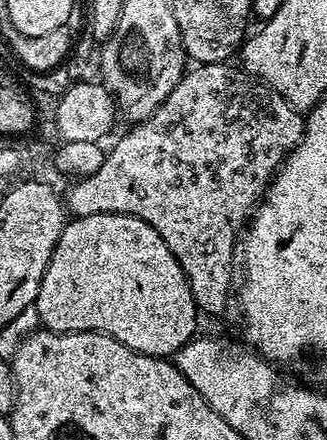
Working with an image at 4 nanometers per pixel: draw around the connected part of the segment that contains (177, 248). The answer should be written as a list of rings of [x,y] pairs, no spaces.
[[[233,63],[224,64],[199,64],[191,67],[183,75],[182,81],[168,94],[168,98],[147,120],[137,121],[133,125],[131,132],[126,132],[118,140],[118,145],[114,149],[106,152],[104,162],[96,174],[75,179],[74,184],[67,192],[64,192],[64,203],[71,217],[91,216],[92,214],[124,214],[125,216],[135,216],[152,226],[160,238],[172,250],[176,262],[184,270],[184,274],[190,283],[192,298],[198,304],[199,313],[210,316],[218,316],[226,308],[226,303],[230,300],[230,283],[236,280],[236,249],[240,244],[240,233],[245,229],[249,219],[254,215],[255,208],[258,207],[258,201],[266,195],[266,189],[270,187],[270,181],[274,178],[274,173],[282,167],[291,150],[302,141],[304,135],[304,116],[298,109],[287,102],[284,97],[274,88],[269,88],[267,84],[262,83],[256,76]]]

